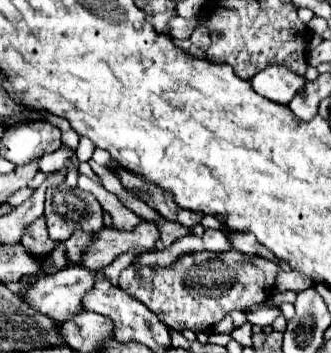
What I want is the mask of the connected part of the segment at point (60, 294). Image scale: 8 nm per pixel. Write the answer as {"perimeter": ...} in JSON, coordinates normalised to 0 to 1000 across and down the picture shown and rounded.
{"perimeter":[[[208,756],[160,779],[118,779],[118,790],[63,836],[94,875],[154,898],[160,909],[196,909],[245,881],[245,847],[281,819],[287,773],[251,756]]]}

